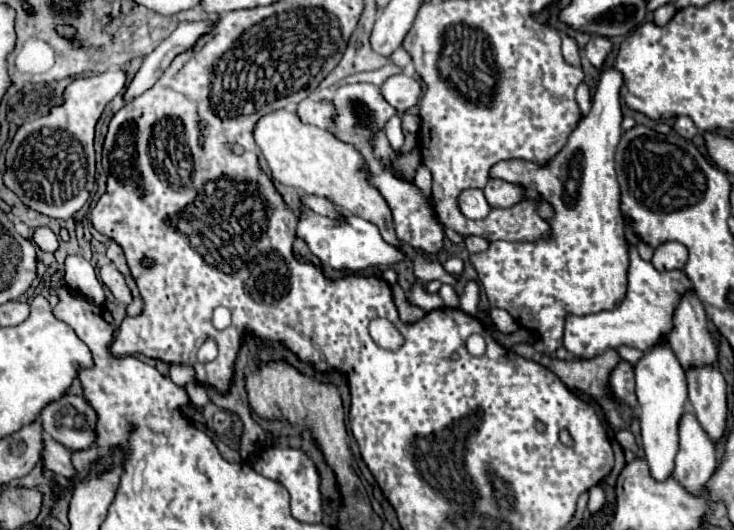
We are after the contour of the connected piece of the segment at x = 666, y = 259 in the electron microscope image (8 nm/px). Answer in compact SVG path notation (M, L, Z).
M677 241L663 243L661 247L655 249L651 263L653 263L653 267L657 267L657 271L683 269L687 263L687 247L677 243Z

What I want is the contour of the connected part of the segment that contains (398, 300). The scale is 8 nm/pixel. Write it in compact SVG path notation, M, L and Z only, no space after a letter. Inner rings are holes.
M391 285L391 289L393 289L395 307L397 307L399 317L401 317L403 321L419 321L419 319L425 317L425 311L423 311L421 307L411 305L411 303L407 301L407 297L405 297L405 293L403 293L403 289L401 289L399 285Z

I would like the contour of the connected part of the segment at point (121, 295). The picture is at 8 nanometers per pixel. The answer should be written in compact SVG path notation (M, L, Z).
M113 263L103 265L99 271L101 281L107 285L107 289L113 293L113 297L121 303L121 305L129 305L131 303L131 291L123 279L123 275L115 269Z

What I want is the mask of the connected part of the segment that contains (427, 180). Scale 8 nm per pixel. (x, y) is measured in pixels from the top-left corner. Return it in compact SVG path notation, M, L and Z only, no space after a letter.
M419 165L419 167L417 167L413 181L415 181L415 185L417 185L425 195L431 193L431 173L429 173L429 169L427 169L425 165Z

